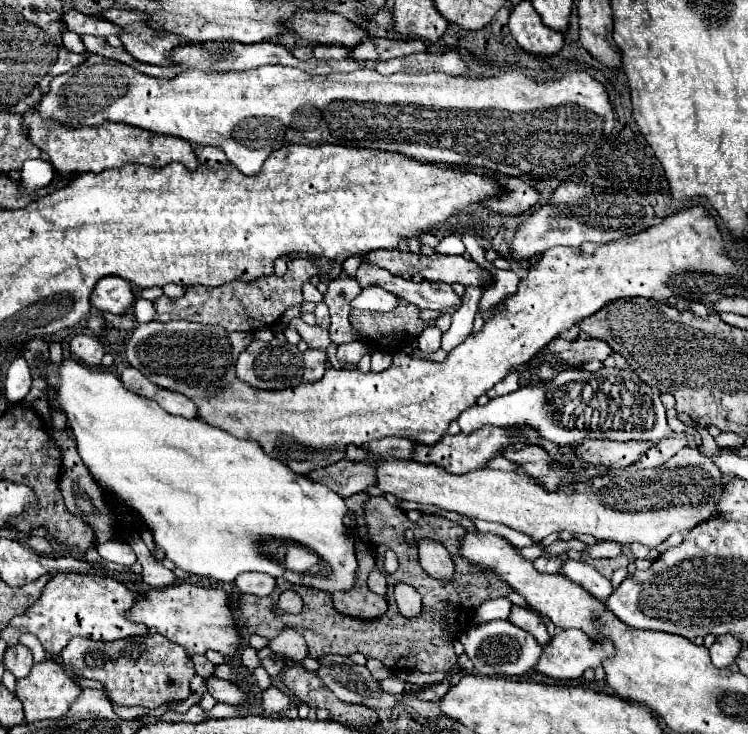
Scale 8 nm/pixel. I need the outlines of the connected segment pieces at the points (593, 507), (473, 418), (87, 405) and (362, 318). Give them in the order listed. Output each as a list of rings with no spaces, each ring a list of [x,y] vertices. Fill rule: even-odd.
[[[350,444],[346,460],[374,462],[376,486],[394,494],[398,500],[414,500],[434,504],[442,510],[454,510],[468,518],[500,522],[512,530],[524,532],[534,540],[542,540],[552,532],[590,534],[598,540],[620,544],[640,542],[656,548],[670,534],[690,530],[716,514],[716,502],[722,494],[722,474],[718,466],[700,454],[698,448],[682,448],[666,464],[652,470],[612,470],[608,476],[574,482],[556,492],[542,490],[530,476],[502,470],[474,470],[468,474],[452,474],[438,464],[422,464],[368,452],[364,446]]]
[[[608,366],[594,374],[586,370],[562,370],[546,384],[522,386],[508,396],[492,398],[486,406],[474,404],[458,416],[458,424],[464,434],[486,424],[500,428],[530,426],[538,428],[542,438],[560,446],[574,446],[584,438],[656,442],[660,438],[678,436],[666,424],[666,410],[660,402],[658,390],[646,386],[632,370]]]
[[[42,354],[34,356],[34,364],[46,380],[46,398],[50,408],[60,408],[64,412],[86,468],[120,506],[130,508],[134,516],[148,526],[154,536],[154,544],[168,560],[174,562],[176,568],[198,576],[210,576],[220,582],[232,582],[238,574],[256,570],[274,578],[284,578],[292,584],[328,592],[348,590],[354,586],[358,562],[354,556],[352,534],[342,522],[348,508],[344,498],[336,492],[304,478],[302,474],[290,472],[280,460],[266,456],[254,440],[234,438],[198,418],[182,418],[164,412],[154,400],[124,388],[120,378],[112,372],[88,368],[74,358],[64,358],[60,364],[54,364],[44,360]],[[264,536],[292,538],[298,544],[308,546],[330,566],[330,574],[296,574],[272,560],[266,560],[258,552],[258,538]]]
[[[398,298],[398,304],[392,312],[372,312],[372,310],[352,310],[350,324],[358,330],[362,340],[368,340],[380,352],[394,354],[404,348],[406,342],[420,336],[428,326],[420,318],[420,310]]]

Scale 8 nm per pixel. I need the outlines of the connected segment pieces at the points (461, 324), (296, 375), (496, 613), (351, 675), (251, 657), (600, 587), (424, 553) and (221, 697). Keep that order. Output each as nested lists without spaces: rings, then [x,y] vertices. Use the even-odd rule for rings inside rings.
[[[468,286],[466,288],[464,304],[462,304],[462,308],[458,312],[454,312],[450,328],[442,336],[442,348],[446,352],[456,348],[458,344],[462,344],[472,333],[478,302],[480,302],[484,290],[486,290],[484,286]]]
[[[274,338],[272,342],[252,340],[252,344],[240,354],[236,362],[238,378],[260,390],[284,390],[298,386],[302,382],[302,372],[304,372],[302,352],[296,346],[288,344],[286,340],[278,340],[278,338]]]
[[[496,598],[496,600],[488,600],[486,604],[482,604],[480,608],[476,608],[474,612],[474,624],[480,624],[480,622],[490,622],[490,620],[496,620],[496,618],[508,618],[510,614],[510,608],[512,608],[512,602],[508,598]]]
[[[324,654],[318,658],[318,678],[344,702],[352,702],[352,704],[364,704],[368,708],[392,708],[402,696],[390,696],[390,694],[384,694],[380,688],[378,688],[378,682],[370,676],[368,668],[366,666],[358,666],[354,664],[348,656],[340,656],[340,654]]]
[[[250,646],[242,650],[240,660],[242,660],[242,664],[244,664],[248,670],[254,670],[256,666],[260,666],[260,662],[258,662],[258,658],[256,658],[256,650],[254,650],[254,648],[250,648]]]
[[[566,558],[560,574],[578,582],[586,592],[590,592],[590,596],[598,598],[598,600],[606,600],[612,594],[612,584],[608,578],[604,578],[602,574],[598,574],[590,564],[582,562],[582,560],[572,560]]]
[[[422,540],[418,544],[418,552],[420,552],[420,564],[424,566],[424,570],[428,570],[432,576],[438,576],[440,580],[448,580],[454,572],[452,560],[448,550],[438,544],[438,542],[430,542],[430,540]]]
[[[212,676],[206,680],[206,684],[208,684],[208,692],[216,698],[216,702],[226,702],[226,704],[234,704],[234,706],[244,706],[248,702],[246,692],[242,688],[238,688],[234,682]]]

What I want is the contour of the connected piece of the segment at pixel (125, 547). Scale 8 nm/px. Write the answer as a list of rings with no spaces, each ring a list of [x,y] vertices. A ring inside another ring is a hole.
[[[110,540],[98,544],[96,550],[102,558],[106,558],[110,562],[118,562],[118,564],[124,564],[124,566],[132,566],[136,562],[136,554],[132,552],[132,548],[126,541]],[[108,546],[112,546],[112,548],[108,548]]]

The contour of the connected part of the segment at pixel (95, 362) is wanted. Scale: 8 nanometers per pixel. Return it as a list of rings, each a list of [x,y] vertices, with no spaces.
[[[78,334],[70,340],[70,350],[76,358],[86,362],[88,366],[100,366],[104,356],[104,344],[96,336]]]

